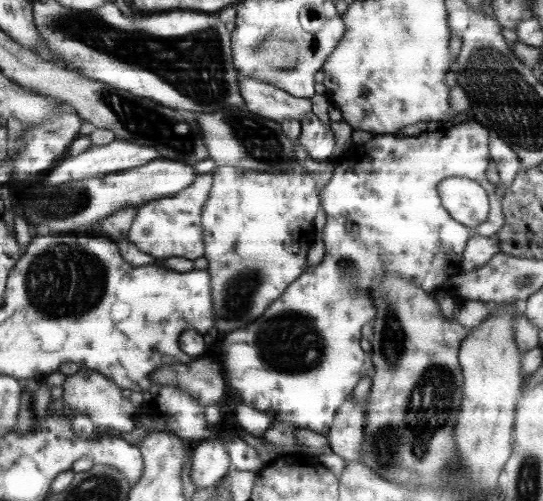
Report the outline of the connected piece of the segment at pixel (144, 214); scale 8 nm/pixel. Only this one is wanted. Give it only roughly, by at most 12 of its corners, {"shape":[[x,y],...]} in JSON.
{"shape":[[213,174],[142,205],[127,233],[158,257],[205,255]]}

